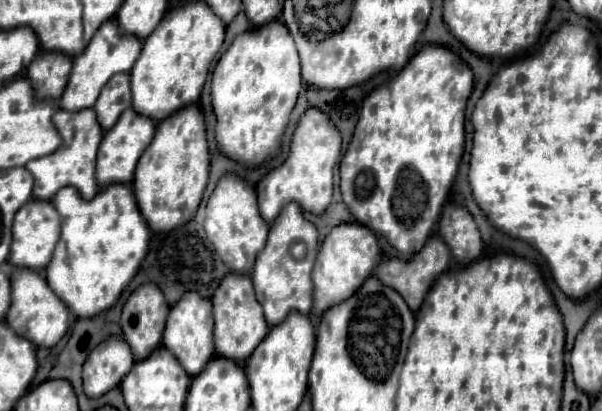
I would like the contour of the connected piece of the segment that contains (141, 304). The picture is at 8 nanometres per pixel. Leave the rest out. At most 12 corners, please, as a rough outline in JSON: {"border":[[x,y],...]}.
{"border":[[139,285],[123,305],[123,339],[135,359],[161,341],[169,303]]}

